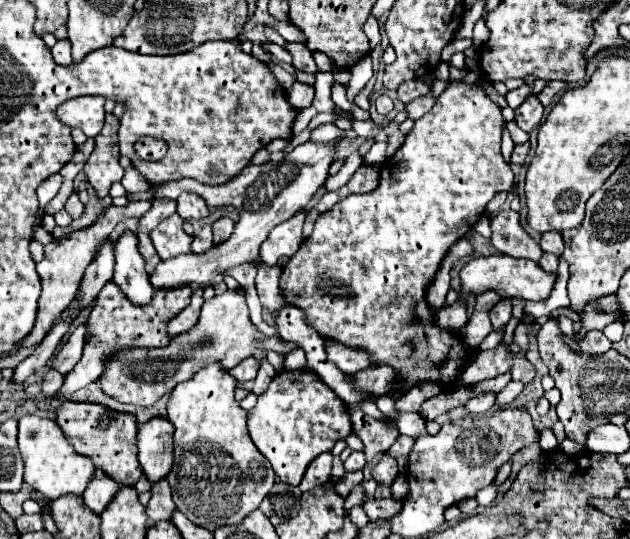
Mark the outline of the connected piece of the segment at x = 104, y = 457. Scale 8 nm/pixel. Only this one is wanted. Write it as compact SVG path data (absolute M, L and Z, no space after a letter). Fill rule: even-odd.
M64 401L56 409L56 421L64 431L70 445L88 455L98 469L108 473L120 485L134 485L142 475L142 465L138 461L138 423L132 413L116 413L96 403L80 403L80 401Z

